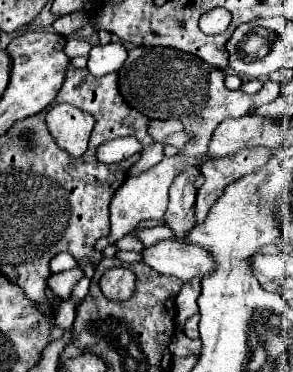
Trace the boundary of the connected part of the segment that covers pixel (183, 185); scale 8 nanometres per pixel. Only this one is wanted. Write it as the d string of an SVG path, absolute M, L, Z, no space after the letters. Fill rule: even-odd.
M198 167L184 169L172 183L170 187L170 203L164 215L164 221L174 227L172 231L182 237L194 227L194 199L196 199L196 189L194 189L194 179L200 175Z

